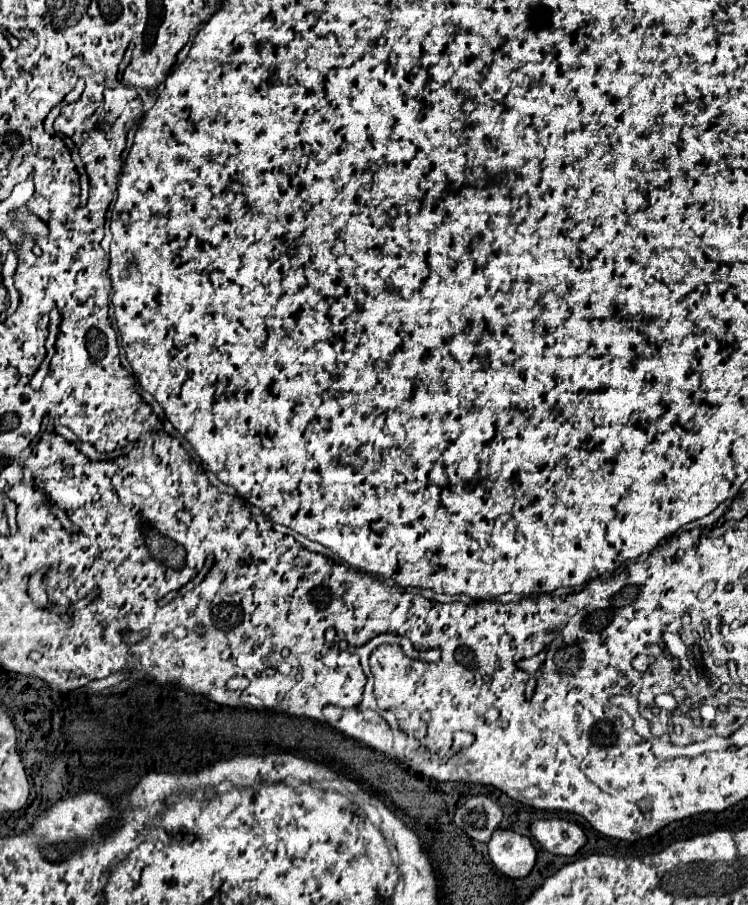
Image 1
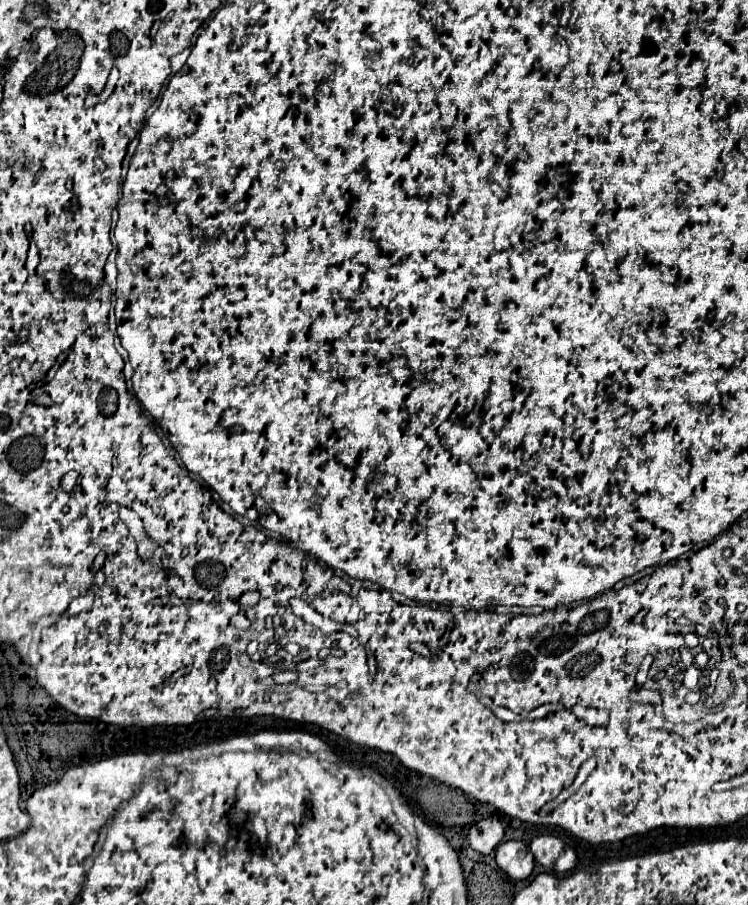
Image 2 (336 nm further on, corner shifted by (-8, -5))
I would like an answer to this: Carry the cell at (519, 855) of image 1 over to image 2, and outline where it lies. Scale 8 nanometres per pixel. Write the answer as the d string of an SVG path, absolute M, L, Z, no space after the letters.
M506 841L496 849L498 867L514 881L528 879L534 869L534 857L522 841Z

